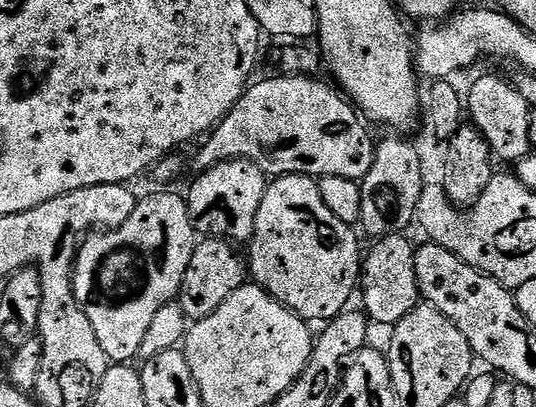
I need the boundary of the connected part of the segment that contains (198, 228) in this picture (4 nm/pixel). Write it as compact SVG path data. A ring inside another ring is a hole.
M233 159L217 163L197 178L190 192L184 195L195 232L202 237L225 239L235 245L249 244L254 237L254 218L260 209L260 201L264 201L268 182L266 172L247 159Z

